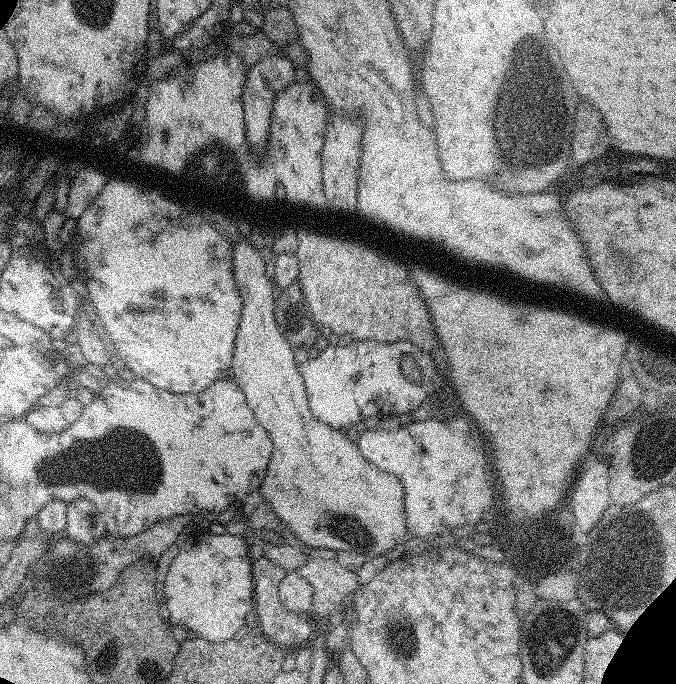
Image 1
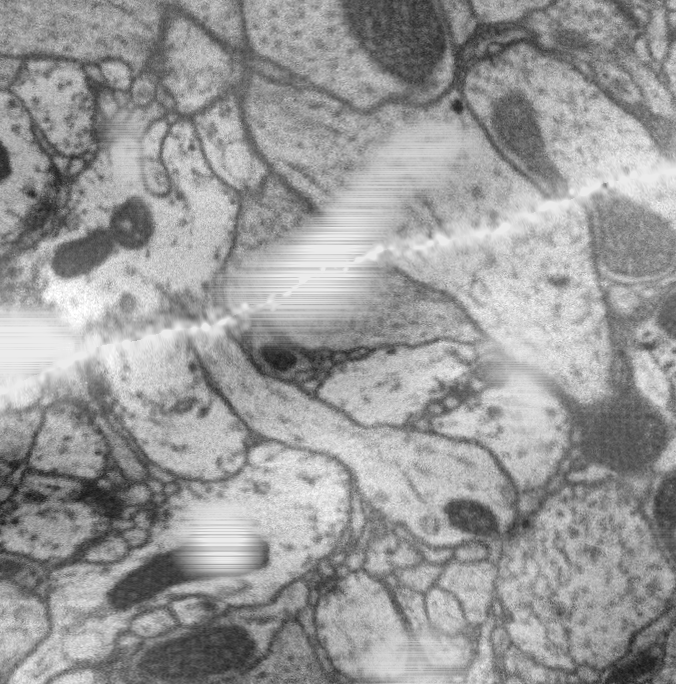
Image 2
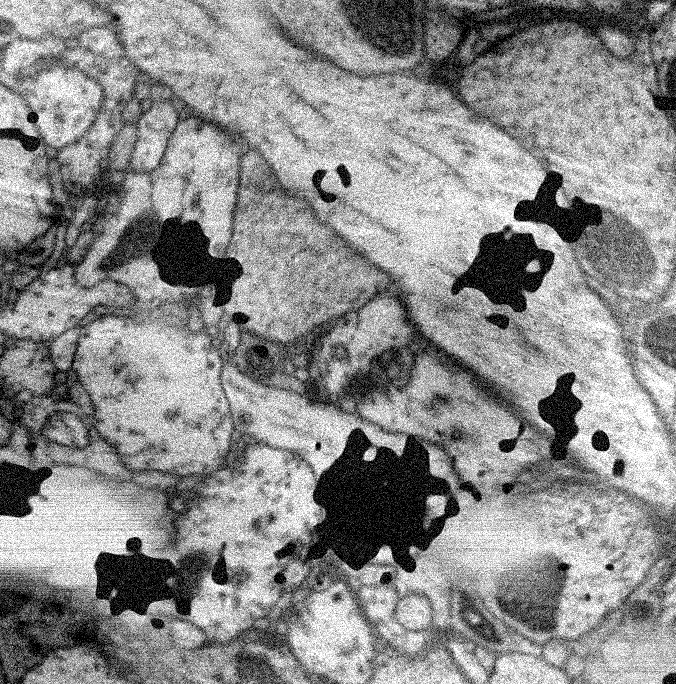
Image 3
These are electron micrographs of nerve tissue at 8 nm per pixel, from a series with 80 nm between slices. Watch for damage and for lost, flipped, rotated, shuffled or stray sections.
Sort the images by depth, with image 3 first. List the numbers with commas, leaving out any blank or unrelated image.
3, 1, 2

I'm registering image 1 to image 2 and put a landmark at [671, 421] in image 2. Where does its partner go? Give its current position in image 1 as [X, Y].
[584, 553]

